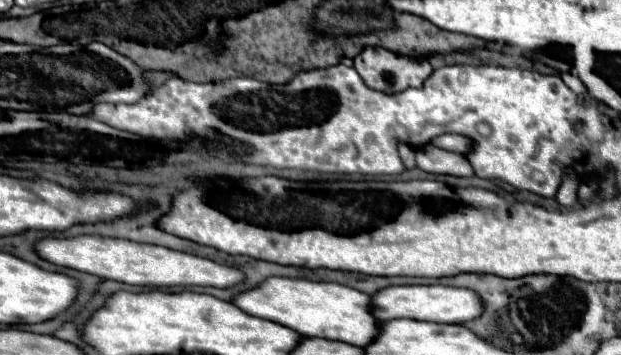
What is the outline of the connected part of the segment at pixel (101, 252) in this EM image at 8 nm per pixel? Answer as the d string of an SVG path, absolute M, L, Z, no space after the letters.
M81 235L69 239L43 237L35 243L35 253L59 267L91 273L101 279L113 279L129 285L155 285L155 287L185 287L185 285L207 285L207 287L231 287L243 279L239 269L219 265L211 259L173 251L159 245L145 245L127 239L111 239L101 235Z

